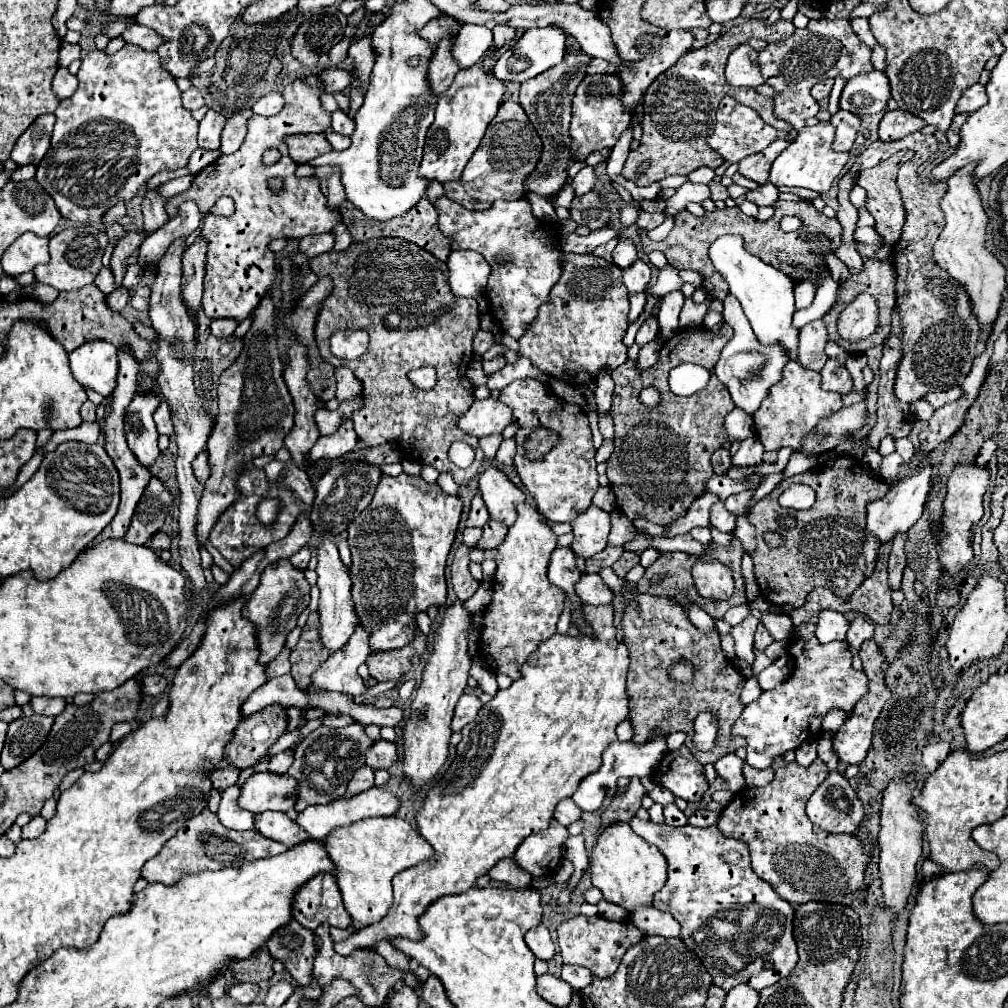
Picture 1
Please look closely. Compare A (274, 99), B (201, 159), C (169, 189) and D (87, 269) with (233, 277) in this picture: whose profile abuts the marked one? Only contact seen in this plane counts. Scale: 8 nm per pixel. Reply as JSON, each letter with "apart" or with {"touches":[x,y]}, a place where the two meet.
{"A":{"touches":[276,113]},"B":{"touches":[206,165]},"C":{"touches":[182,191]},"D":"apart"}

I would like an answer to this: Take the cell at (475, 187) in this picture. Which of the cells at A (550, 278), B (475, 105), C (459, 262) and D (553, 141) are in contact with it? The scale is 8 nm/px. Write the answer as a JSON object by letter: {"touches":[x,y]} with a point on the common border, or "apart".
{"A":{"touches":[480,209]},"B":{"touches":[477,146]},"C":"apart","D":{"touches":[541,143]}}

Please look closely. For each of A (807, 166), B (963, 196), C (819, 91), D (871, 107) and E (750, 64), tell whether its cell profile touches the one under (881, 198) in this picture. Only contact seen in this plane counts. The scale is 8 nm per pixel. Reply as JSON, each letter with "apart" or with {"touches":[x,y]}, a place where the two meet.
{"A":"apart","B":"apart","C":"apart","D":"apart","E":"apart"}

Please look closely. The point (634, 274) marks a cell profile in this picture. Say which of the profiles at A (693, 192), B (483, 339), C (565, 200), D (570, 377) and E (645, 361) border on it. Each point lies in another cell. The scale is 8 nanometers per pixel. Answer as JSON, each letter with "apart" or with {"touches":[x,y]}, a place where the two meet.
{"A":"apart","B":"apart","C":"apart","D":{"touches":[623,283]},"E":"apart"}

